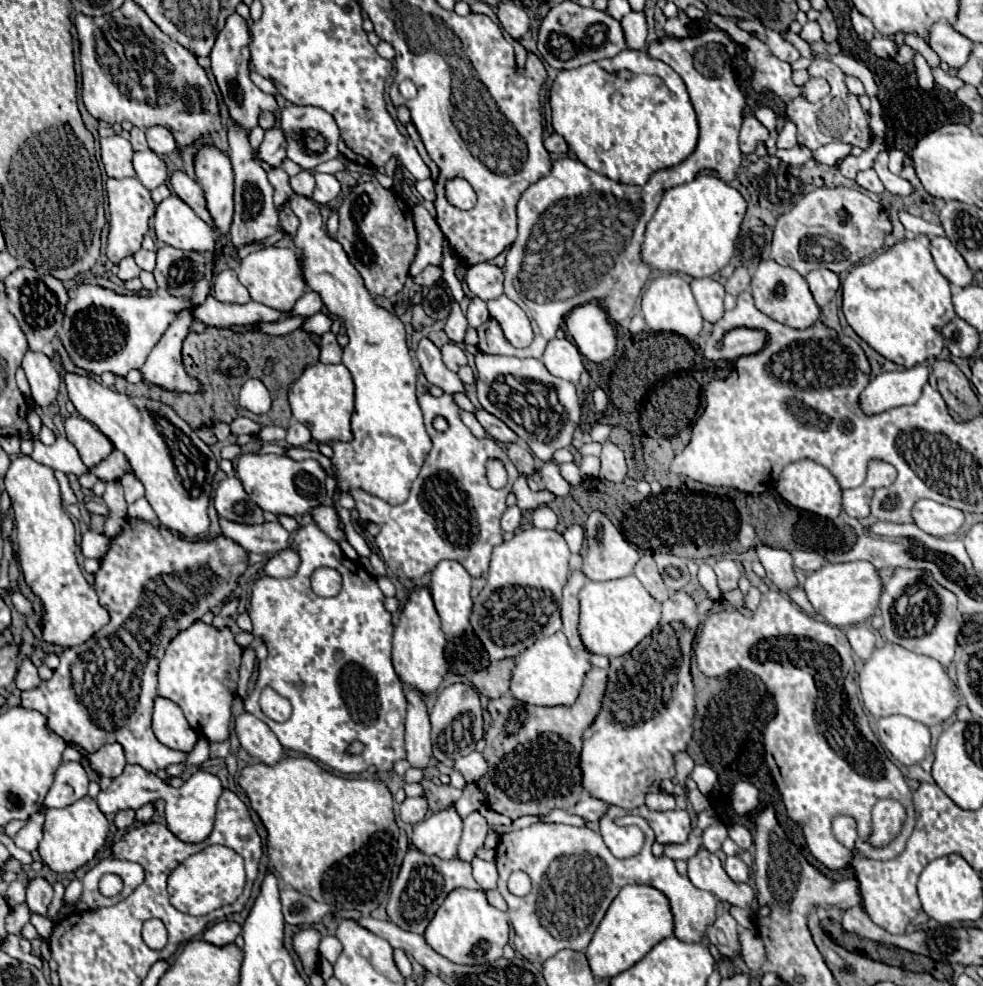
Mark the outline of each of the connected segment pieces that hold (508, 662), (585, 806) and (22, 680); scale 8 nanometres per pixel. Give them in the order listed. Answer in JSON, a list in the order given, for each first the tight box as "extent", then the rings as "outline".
[{"extent":[472,659,514,699],"outline":[[[504,659],[498,661],[494,665],[490,665],[488,669],[478,671],[472,677],[472,687],[476,687],[476,691],[488,699],[496,699],[508,693],[510,689],[510,671],[514,667],[512,659]]]},{"extent":[570,795,608,823],"outline":[[[584,795],[584,797],[570,809],[570,813],[582,817],[586,823],[594,823],[594,821],[598,821],[598,819],[606,813],[606,809],[608,809],[608,805],[602,803],[600,799],[594,799],[594,797],[590,797],[590,795]]]},{"extent":[16,657,42,691],"outline":[[[28,657],[22,659],[20,669],[18,669],[18,675],[16,675],[16,685],[18,685],[18,689],[30,691],[30,689],[36,689],[40,683],[42,683],[42,679],[38,677],[38,669],[34,667],[34,663],[32,663]]]}]

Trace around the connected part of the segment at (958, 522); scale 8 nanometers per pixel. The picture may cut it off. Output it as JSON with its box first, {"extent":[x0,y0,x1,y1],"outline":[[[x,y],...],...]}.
{"extent":[912,499,966,537],"outline":[[[920,499],[912,509],[912,517],[922,531],[934,537],[948,537],[958,533],[966,519],[964,511],[956,507],[944,507],[932,499]]]}

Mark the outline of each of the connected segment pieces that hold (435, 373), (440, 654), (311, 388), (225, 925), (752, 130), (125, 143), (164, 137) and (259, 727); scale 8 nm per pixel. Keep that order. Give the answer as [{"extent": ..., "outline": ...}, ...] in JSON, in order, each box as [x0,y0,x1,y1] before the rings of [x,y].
[{"extent":[412,339,464,393],"outline":[[[420,339],[418,347],[412,351],[414,357],[418,359],[420,363],[420,369],[422,373],[426,375],[426,379],[432,383],[432,385],[438,385],[442,387],[446,393],[464,393],[464,385],[462,381],[458,379],[456,373],[448,371],[448,367],[442,363],[442,357],[440,357],[440,349],[430,341],[430,339]]]},{"extent":[392,585,448,695],"outline":[[[418,585],[412,591],[408,591],[408,599],[400,613],[398,625],[394,627],[394,639],[392,639],[392,663],[402,683],[416,687],[424,695],[436,691],[448,671],[444,659],[444,645],[446,645],[446,637],[440,629],[440,617],[434,609],[430,589]]]},{"extent":[288,363,354,443],"outline":[[[316,363],[304,369],[304,373],[294,381],[288,395],[292,415],[306,423],[312,433],[312,439],[318,443],[332,443],[332,441],[350,441],[350,415],[354,411],[354,381],[350,371],[338,365],[324,365]]]},{"extent":[202,921,242,947],"outline":[[[220,921],[220,923],[214,923],[212,927],[208,927],[204,931],[202,939],[216,945],[216,947],[224,947],[224,945],[234,943],[234,939],[240,931],[242,931],[240,925],[236,925],[234,921]]]},{"extent":[740,117,768,153],"outline":[[[746,117],[740,129],[740,149],[744,153],[754,151],[754,145],[758,141],[766,141],[768,139],[768,129],[754,117]]]},{"extent":[100,135,134,179],"outline":[[[112,135],[112,137],[102,137],[100,139],[100,151],[102,151],[102,163],[108,173],[108,177],[124,179],[124,177],[134,177],[134,167],[132,167],[132,147],[130,141]]]},{"extent":[146,125,176,157],"outline":[[[156,125],[156,127],[146,129],[146,139],[148,139],[148,147],[160,157],[170,155],[170,153],[176,151],[176,141],[166,127]]]},{"extent":[234,711,284,765],"outline":[[[244,711],[242,715],[234,717],[234,731],[242,749],[250,757],[258,757],[268,765],[274,765],[284,757],[284,749],[280,741],[270,731],[270,727],[258,717]]]}]

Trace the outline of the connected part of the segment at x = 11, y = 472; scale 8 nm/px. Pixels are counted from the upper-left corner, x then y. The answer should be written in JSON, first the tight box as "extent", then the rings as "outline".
{"extent":[4,455,108,647],"outline":[[[22,455],[10,463],[10,469],[4,475],[4,489],[12,499],[18,557],[26,585],[42,601],[42,641],[60,647],[74,647],[88,641],[108,623],[108,611],[100,607],[92,585],[84,579],[76,563],[74,525],[62,509],[54,471]]]}

